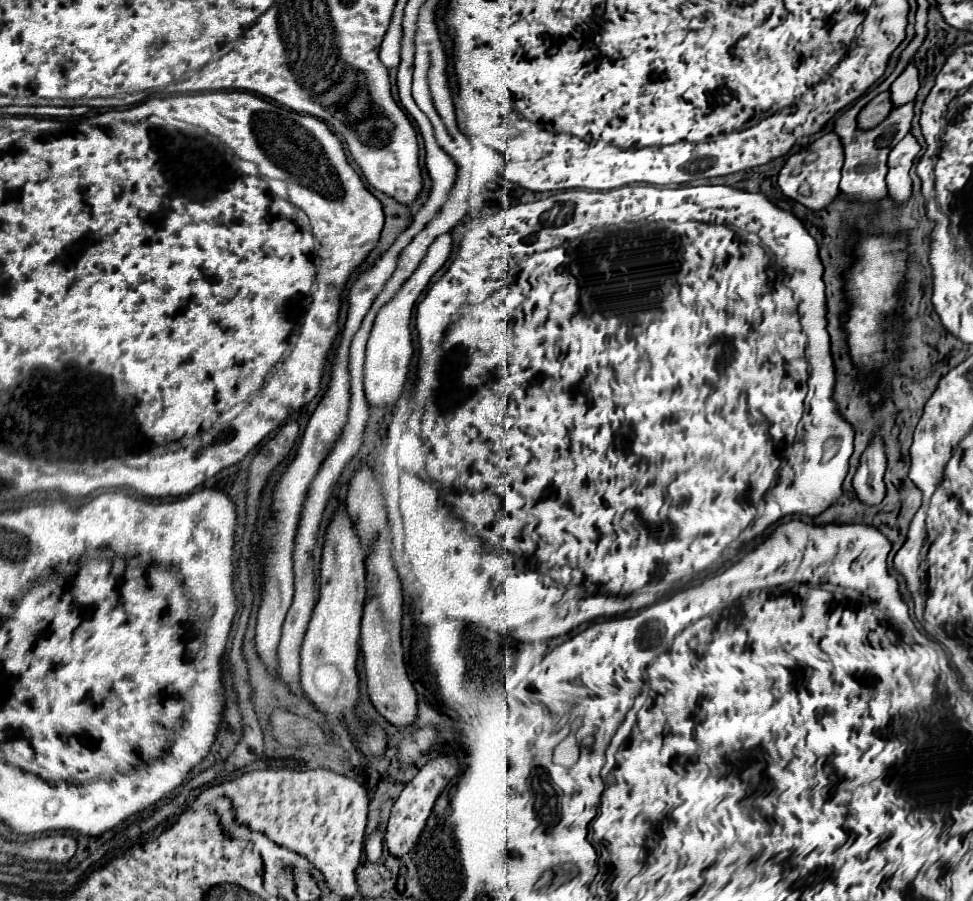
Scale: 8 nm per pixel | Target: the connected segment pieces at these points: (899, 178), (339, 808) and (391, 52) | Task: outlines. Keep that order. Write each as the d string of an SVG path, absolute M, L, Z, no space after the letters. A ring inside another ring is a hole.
M906 134L906 138L902 138L888 156L890 172L886 176L886 184L888 184L888 194L896 202L906 202L912 194L910 168L918 154L920 154L920 144L912 134Z
M275 767L233 777L220 786L204 790L200 798L214 798L216 792L222 792L234 802L235 822L264 832L276 844L308 856L324 874L326 882L356 882L368 822L368 792L356 780L330 770ZM316 842L320 844L320 856L316 856Z
M392 22L380 44L380 60L386 68L396 68L400 62L400 40L402 40L402 22Z

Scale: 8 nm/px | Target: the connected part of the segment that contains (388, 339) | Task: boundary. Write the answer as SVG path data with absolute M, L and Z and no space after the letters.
M442 234L434 240L434 244L428 248L422 264L416 268L416 272L406 280L406 284L400 288L400 292L378 312L374 328L370 332L370 340L366 346L366 368L364 368L364 390L366 398L372 406L394 406L402 394L402 388L406 384L408 372L410 372L410 360L414 356L412 346L412 334L410 334L410 314L418 300L418 296L428 286L430 278L444 266L444 262L450 258L452 252L452 236Z

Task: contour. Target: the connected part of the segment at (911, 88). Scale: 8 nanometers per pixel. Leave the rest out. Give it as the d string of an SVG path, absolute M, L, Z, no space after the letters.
M914 60L908 62L908 66L904 68L904 72L892 82L890 92L892 92L892 102L898 106L902 102L910 102L916 98L916 92L920 88L920 80L918 80L918 70L914 66Z

